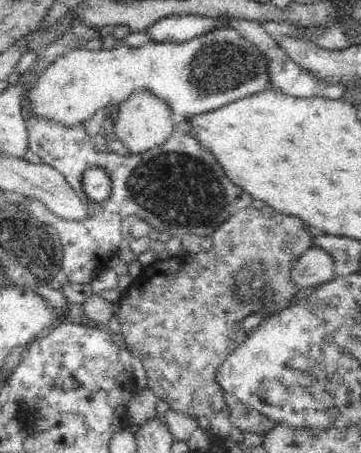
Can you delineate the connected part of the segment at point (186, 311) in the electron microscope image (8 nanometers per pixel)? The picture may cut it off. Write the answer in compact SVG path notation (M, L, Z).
M251 206L226 219L225 223L222 223L213 232L213 248L210 251L202 249L193 256L183 255L182 257L161 258L156 263L153 263L153 265L149 265L149 267L145 266L141 275L135 279L132 285L123 293L123 297L121 297L119 301L118 313L121 342L140 357L146 371L148 388L159 400L166 401L170 405L170 410L197 419L203 416L213 416L215 413L224 409L230 398L226 395L225 390L215 381L215 375L217 375L219 366L238 346L239 343L235 341L235 332L237 329L243 327L243 319L253 312L262 312L264 318L274 316L278 314L278 311L285 309L288 305L294 304L293 299L295 299L295 297L293 295L295 295L295 293L303 293L301 289L293 284L291 271L293 271L293 265L295 265L295 261L299 259L299 256L303 255L304 251L312 247L313 237L307 232L307 226L311 225L307 225L302 219L297 217L275 212L275 210L269 206L265 206L262 209L255 209Z

